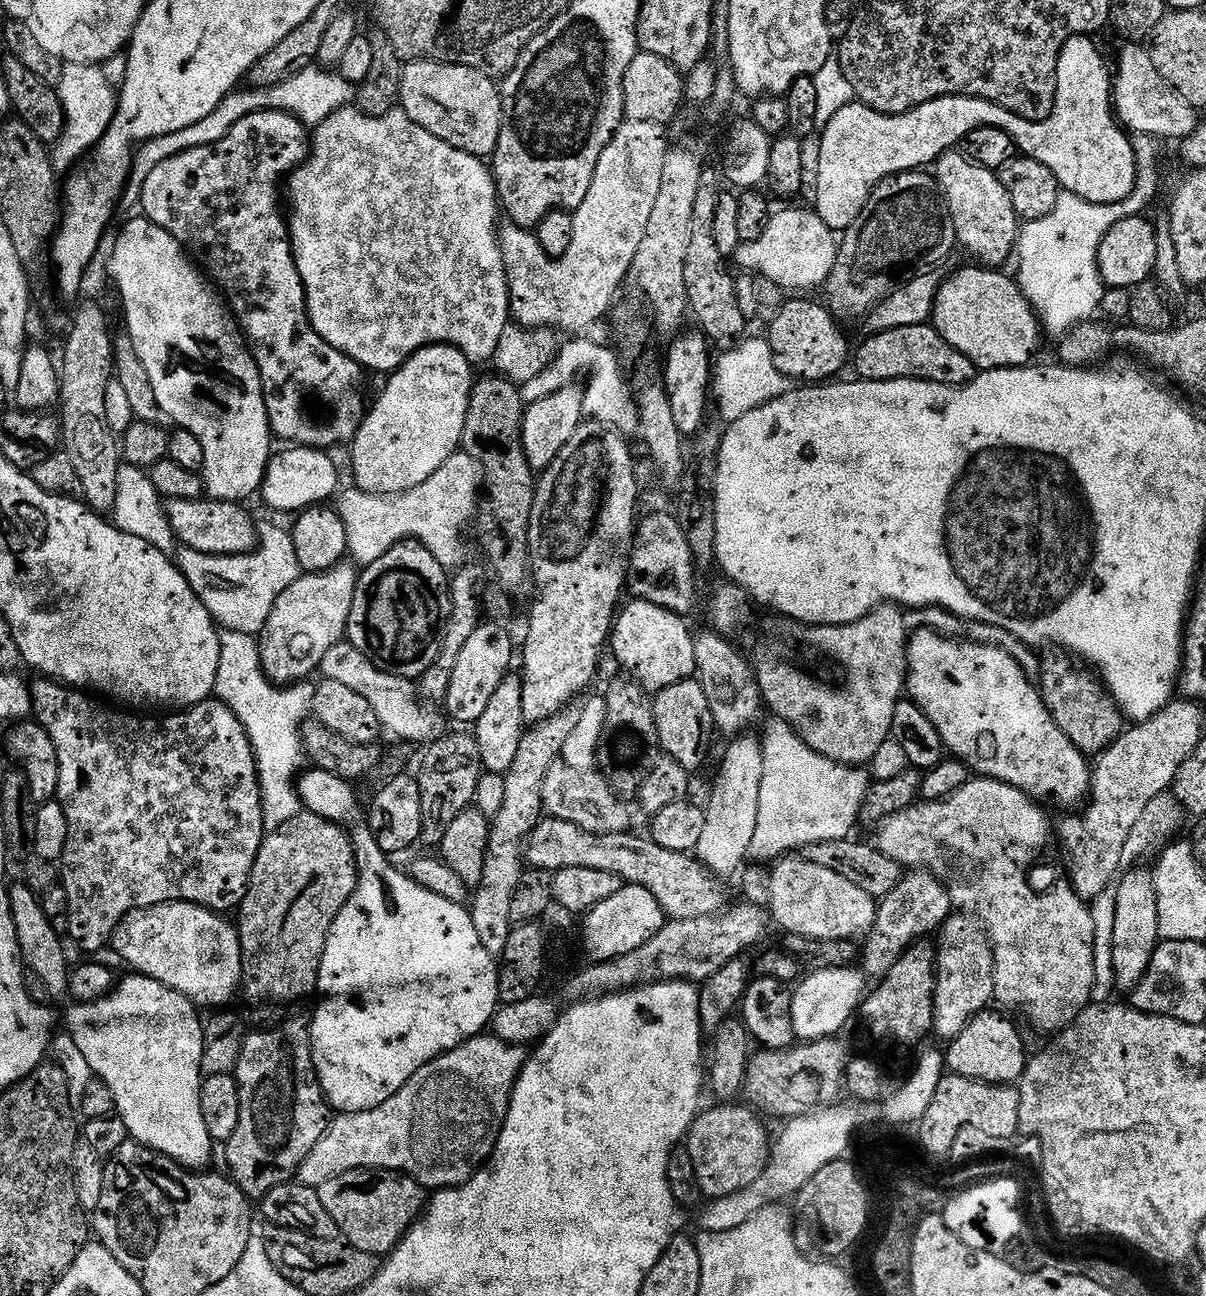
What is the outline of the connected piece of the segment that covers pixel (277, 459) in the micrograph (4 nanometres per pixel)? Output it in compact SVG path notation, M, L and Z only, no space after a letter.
M289 447L289 452L273 455L267 468L262 489L263 503L277 512L299 514L315 509L323 500L331 501L338 491L340 476L327 451L319 448Z

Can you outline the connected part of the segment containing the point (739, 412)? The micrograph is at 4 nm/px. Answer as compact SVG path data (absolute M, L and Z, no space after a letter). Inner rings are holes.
M767 339L744 340L737 348L715 357L710 372L710 392L714 397L714 408L727 422L742 418L750 410L762 407L769 399L776 399L786 391L786 377L778 370L776 356Z

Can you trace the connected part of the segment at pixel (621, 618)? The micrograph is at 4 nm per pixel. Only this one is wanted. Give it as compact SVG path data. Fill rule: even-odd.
M632 598L619 609L611 630L610 651L620 664L636 664L636 656L640 656L640 664L644 664L644 672L648 672L648 684L663 684L666 690L691 677L696 668L697 645L692 644L693 633L679 632L675 626L661 620L659 603L648 598Z

